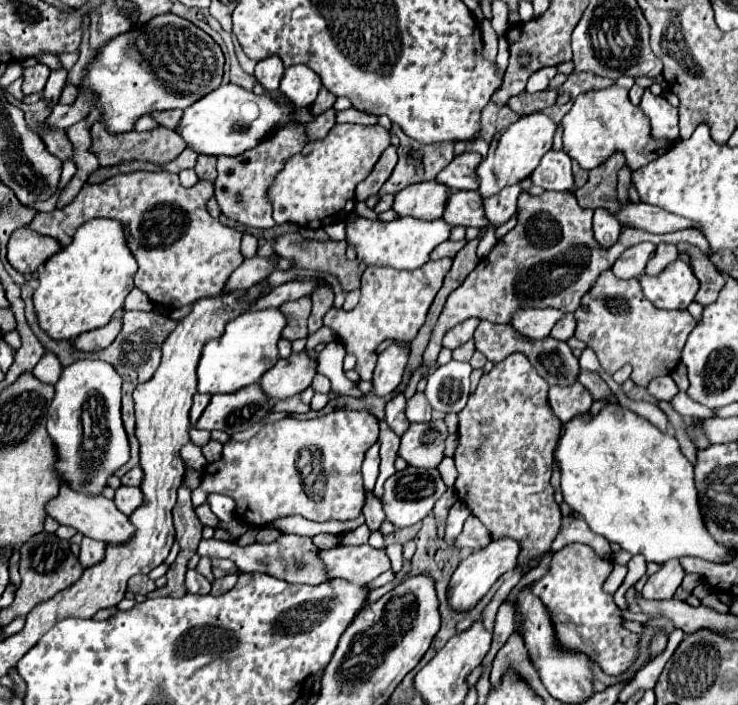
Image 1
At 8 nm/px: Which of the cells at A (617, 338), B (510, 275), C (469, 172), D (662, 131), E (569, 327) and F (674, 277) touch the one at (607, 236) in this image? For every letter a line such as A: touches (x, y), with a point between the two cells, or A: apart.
A: apart
B: touches (595, 237)
C: apart
D: apart
E: apart
F: apart

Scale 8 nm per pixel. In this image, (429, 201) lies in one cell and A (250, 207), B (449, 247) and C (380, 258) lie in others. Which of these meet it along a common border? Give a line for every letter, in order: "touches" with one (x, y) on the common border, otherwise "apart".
A: apart
B: apart
C: touches (420, 218)

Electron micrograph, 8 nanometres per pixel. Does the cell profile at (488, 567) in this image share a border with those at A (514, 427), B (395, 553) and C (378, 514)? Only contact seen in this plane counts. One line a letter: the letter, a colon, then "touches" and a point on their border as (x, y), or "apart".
A: touches (515, 540)
B: apart
C: apart

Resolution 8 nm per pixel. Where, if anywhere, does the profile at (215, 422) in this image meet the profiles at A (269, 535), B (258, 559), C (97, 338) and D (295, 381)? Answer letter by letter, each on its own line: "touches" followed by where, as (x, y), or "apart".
A: apart
B: apart
C: apart
D: touches (265, 392)

